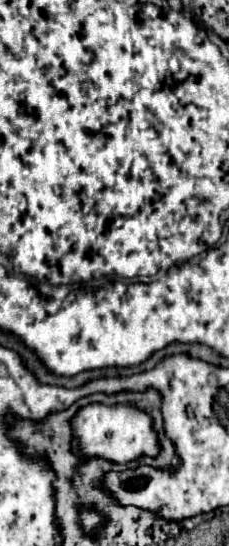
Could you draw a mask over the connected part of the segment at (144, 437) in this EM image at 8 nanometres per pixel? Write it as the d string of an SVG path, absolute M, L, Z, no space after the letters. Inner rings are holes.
M89 403L81 407L75 417L69 421L73 443L71 453L81 461L89 461L93 457L101 457L111 463L129 463L143 457L157 457L161 451L159 435L153 431L153 417L145 413L141 407L125 407L125 405L105 405L105 403Z

